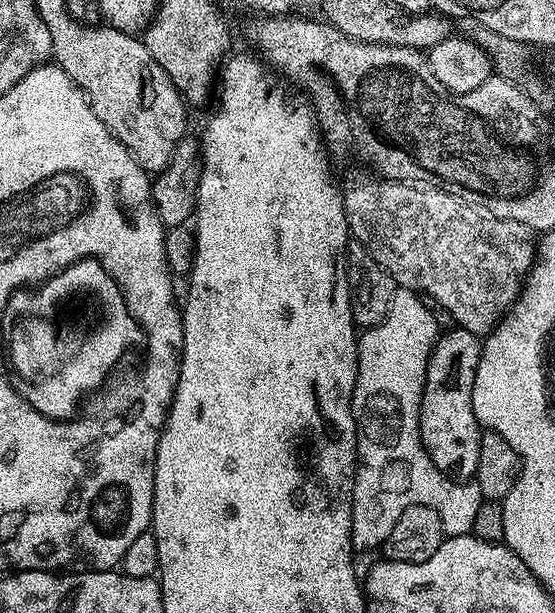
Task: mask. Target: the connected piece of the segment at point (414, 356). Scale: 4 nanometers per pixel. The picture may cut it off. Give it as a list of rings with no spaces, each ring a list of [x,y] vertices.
[[[398,288],[392,296],[387,315],[370,329],[363,329],[358,340],[358,371],[356,388],[352,392],[352,416],[356,424],[358,441],[358,469],[354,472],[354,507],[350,545],[381,548],[388,540],[388,532],[396,528],[396,520],[404,516],[404,508],[423,506],[432,508],[440,516],[443,535],[468,534],[476,512],[483,502],[477,482],[455,480],[446,477],[432,464],[420,436],[420,404],[426,383],[426,369],[434,344],[440,337],[436,320],[420,304],[418,294],[412,290]]]

